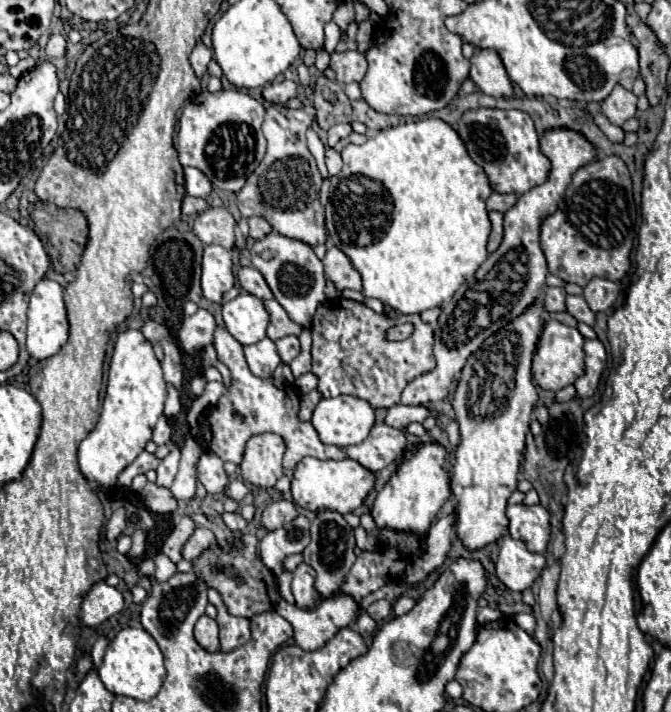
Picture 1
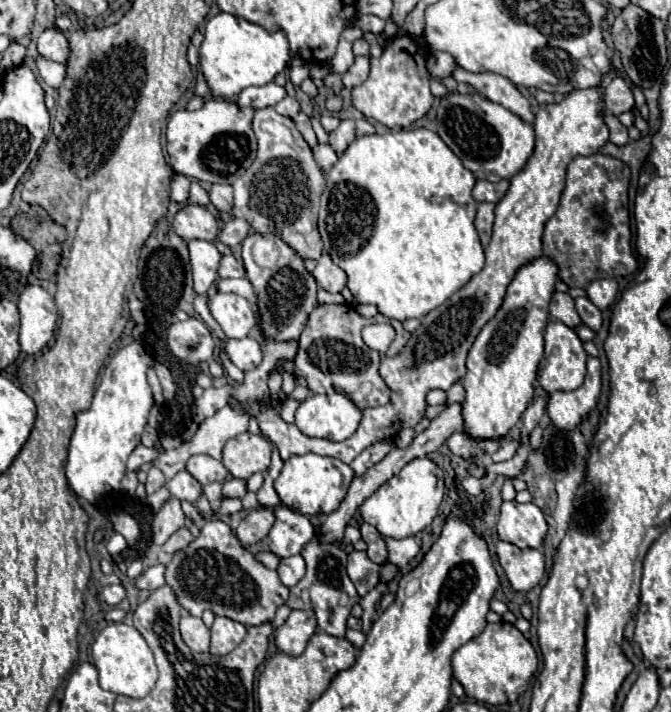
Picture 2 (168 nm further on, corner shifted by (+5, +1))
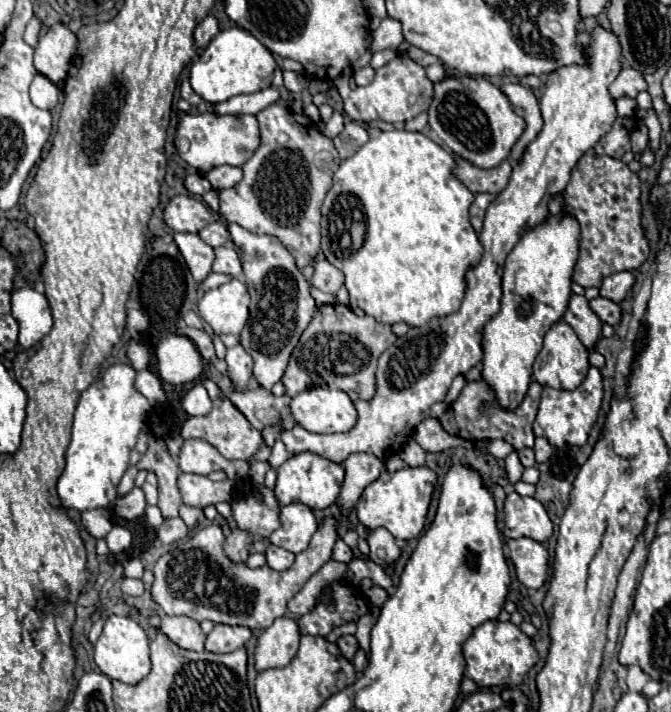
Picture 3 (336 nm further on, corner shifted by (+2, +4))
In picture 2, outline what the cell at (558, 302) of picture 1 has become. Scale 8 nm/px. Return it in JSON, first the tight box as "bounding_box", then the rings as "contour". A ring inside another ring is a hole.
{"bounding_box":[549,293,581,329],"contour":[[[555,293],[549,311],[551,311],[553,319],[565,323],[571,329],[581,325],[581,317],[579,317],[579,313],[575,309],[575,301],[573,301],[573,297],[569,293]]]}

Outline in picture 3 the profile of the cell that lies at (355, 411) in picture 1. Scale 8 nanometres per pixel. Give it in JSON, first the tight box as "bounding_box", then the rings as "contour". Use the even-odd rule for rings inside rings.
{"bounding_box":[292,386,358,432],"contour":[[[314,386],[292,398],[292,416],[308,432],[348,432],[358,420],[354,402],[346,392],[328,386]]]}

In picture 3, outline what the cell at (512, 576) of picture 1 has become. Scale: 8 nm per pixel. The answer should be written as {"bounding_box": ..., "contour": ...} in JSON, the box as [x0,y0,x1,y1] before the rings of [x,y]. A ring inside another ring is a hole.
{"bounding_box":[506,538,548,590],"contour":[[[532,538],[508,540],[506,546],[510,550],[510,560],[512,560],[514,568],[516,568],[518,580],[526,588],[538,590],[546,580],[548,550],[540,542],[532,540]]]}

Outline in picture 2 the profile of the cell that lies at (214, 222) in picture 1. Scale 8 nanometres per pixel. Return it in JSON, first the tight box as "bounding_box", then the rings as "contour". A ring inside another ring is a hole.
{"bounding_box":[173,203,219,241],"contour":[[[191,203],[175,213],[173,229],[185,241],[189,239],[215,241],[219,225],[217,225],[217,219],[207,211],[207,207]]]}

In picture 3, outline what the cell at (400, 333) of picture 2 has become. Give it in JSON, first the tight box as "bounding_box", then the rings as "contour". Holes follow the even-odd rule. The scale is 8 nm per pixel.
{"bounding_box":[282,304,396,402],"contour":[[[344,304],[320,306],[300,336],[300,342],[294,348],[290,364],[282,376],[286,394],[296,396],[326,382],[332,388],[344,390],[352,402],[370,400],[376,394],[376,362],[390,346],[390,340],[396,340],[392,326],[382,326],[372,320],[372,316],[360,318]]]}

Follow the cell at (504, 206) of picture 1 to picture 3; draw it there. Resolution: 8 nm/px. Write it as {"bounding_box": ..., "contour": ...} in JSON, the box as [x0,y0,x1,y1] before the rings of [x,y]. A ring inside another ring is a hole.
{"bounding_box":[454,158,512,194],"contour":[[[458,158],[458,166],[454,170],[456,178],[460,178],[472,194],[480,194],[480,192],[500,194],[510,180],[510,172],[512,172],[512,166],[508,160],[504,160],[498,168],[480,170],[480,168],[476,168],[470,162],[460,160],[460,158]]]}

